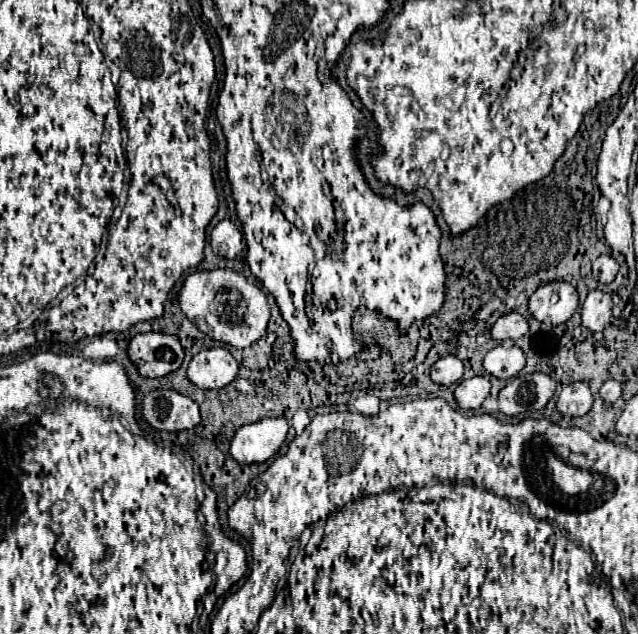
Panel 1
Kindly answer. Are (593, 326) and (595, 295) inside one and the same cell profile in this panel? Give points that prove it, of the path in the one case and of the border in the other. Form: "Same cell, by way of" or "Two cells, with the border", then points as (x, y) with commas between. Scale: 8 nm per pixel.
Same cell, by way of (592, 310)

